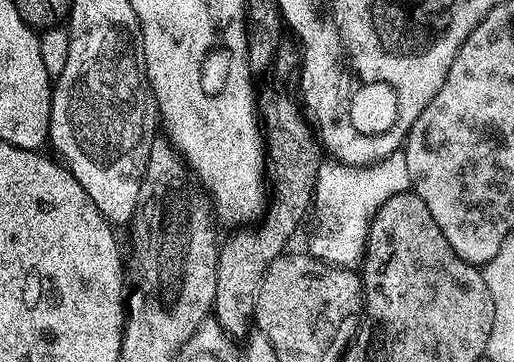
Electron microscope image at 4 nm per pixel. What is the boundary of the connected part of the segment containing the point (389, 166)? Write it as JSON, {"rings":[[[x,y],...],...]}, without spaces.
{"rings":[[[403,150],[390,153],[367,167],[347,167],[335,161],[321,162],[314,200],[316,228],[308,239],[307,254],[335,267],[359,268],[364,261],[364,246],[374,213],[382,209],[387,199],[409,190],[411,186],[410,169],[406,169]]]}

